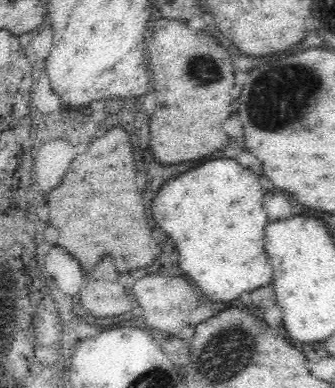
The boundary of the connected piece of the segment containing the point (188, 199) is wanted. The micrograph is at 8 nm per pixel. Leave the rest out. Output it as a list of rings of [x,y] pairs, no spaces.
[[[218,158],[206,160],[200,166],[168,180],[152,200],[152,214],[158,226],[176,244],[176,250],[180,254],[180,268],[214,302],[234,300],[242,292],[251,292],[272,282],[273,268],[267,258],[265,240],[260,240],[264,238],[264,228],[268,224],[268,216],[262,208],[264,190],[260,190],[262,184],[258,176],[252,174],[252,170],[240,166],[232,158]]]

